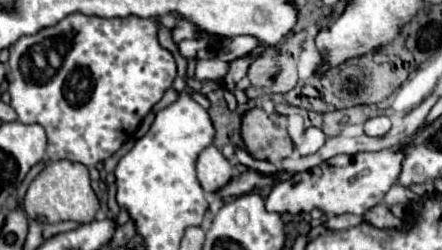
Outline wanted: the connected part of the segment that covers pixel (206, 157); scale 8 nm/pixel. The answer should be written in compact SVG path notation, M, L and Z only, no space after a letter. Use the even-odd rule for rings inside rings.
M208 146L196 162L198 182L204 192L218 194L234 176L234 166L220 154L216 146Z

